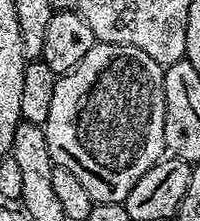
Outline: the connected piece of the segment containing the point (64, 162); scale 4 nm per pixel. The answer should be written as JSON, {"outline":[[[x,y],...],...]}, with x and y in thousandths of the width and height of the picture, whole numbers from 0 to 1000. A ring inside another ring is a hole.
{"outline":[[[480,190],[360,321],[290,344],[280,407],[260,407],[260,484],[240,493],[220,566],[240,679],[285,756],[360,769],[360,787],[420,824],[420,860],[440,860],[480,923],[625,923],[640,878],[660,878],[660,842],[720,805],[760,747],[815,719],[830,688],[815,321],[815,294],[740,262],[720,226],[680,226],[680,208]]]}

